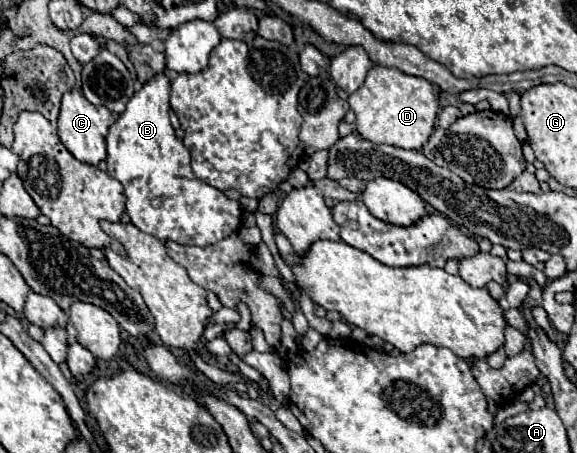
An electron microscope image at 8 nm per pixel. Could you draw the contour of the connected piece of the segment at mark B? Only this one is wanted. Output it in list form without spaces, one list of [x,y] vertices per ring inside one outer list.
[[[157,73],[149,79],[127,103],[127,109],[119,115],[119,119],[111,125],[107,133],[107,173],[115,177],[123,185],[125,193],[125,209],[131,217],[131,223],[165,241],[177,241],[181,245],[213,245],[223,237],[229,237],[241,225],[241,205],[235,199],[225,197],[223,191],[199,181],[191,171],[191,159],[185,145],[175,137],[173,125],[169,121],[169,93],[171,83],[165,73]]]

